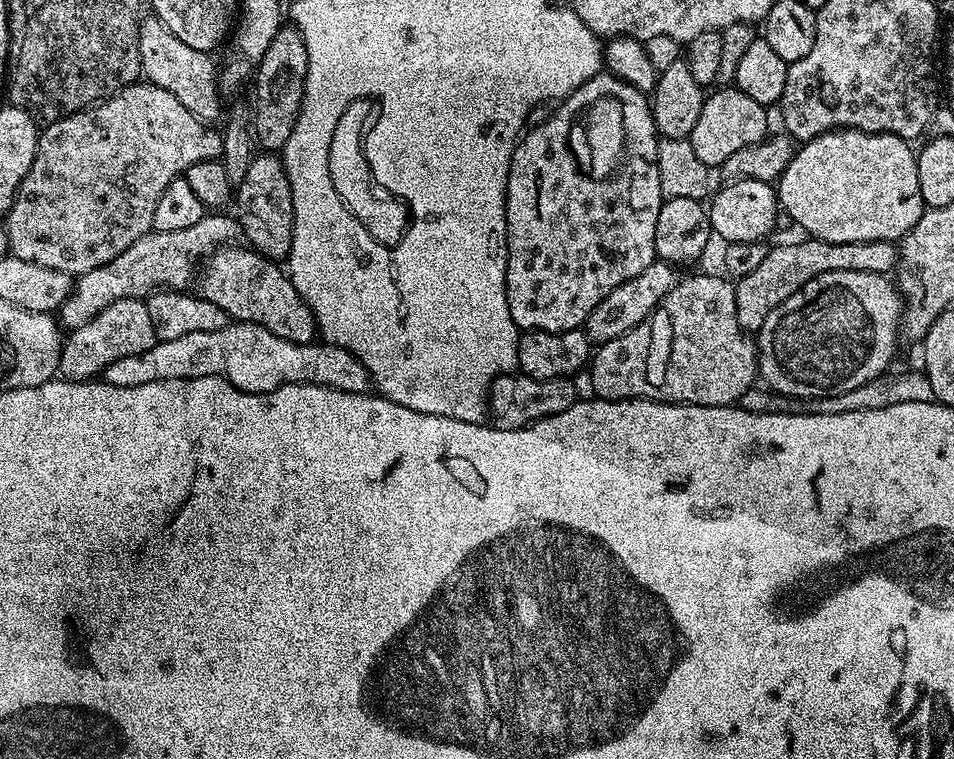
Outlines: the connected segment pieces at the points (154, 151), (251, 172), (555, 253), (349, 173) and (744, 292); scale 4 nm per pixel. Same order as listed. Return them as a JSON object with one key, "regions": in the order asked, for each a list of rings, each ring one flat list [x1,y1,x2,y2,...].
{"regions":[[[147,82,134,83,129,88,114,93,113,96,109,96,108,99,100,101,91,108,84,108,80,112,70,112,61,120,51,121,45,128,48,129,45,132,43,129,36,141,34,162,30,166,26,178,22,178,12,207,6,213,8,246,11,255,22,258,26,262,34,262,38,266,50,266,54,270,73,274,89,272,94,270,94,266,106,266,106,262,110,262,110,258,118,258,118,254,122,254,122,250,126,250,126,246,138,242,138,238,142,238,142,234,153,231,154,206,158,206,158,198,162,198,162,190,166,190,166,186,170,186,170,182,174,182,181,175,182,166,197,164,203,160,219,161,223,154,223,135,219,131,215,132,212,129,215,127,211,123,190,114,190,110,186,110,186,106,182,106,182,102,178,102,178,98,174,98,174,94,170,94,170,90,162,90]],[[265,151,253,155,246,178,240,188,235,189,235,204,234,215,240,222,243,239,270,260,280,262,288,257,294,234,294,202,290,194,290,178,286,178,284,162,279,155]],[[601,74,590,78,585,84,575,88,570,95,563,97,557,104,560,105,557,106,556,113,549,120,542,121,537,128,529,127,521,135,516,148,512,151,512,161,507,170,506,230,508,231,508,265,506,266,506,298,508,299,508,316,514,318,517,328,529,332,569,332,575,328,580,328,587,322,589,314,594,310,594,306,598,306,598,302,602,302,602,298,606,298,606,294,610,294,610,290,618,290,618,286,622,286,622,282,630,282,630,278,642,274,642,270,646,270,646,266,650,266,653,260,657,259,656,251,654,250,654,226,658,226,658,210,664,205,666,199,662,194,662,186,658,178,658,146,660,145,660,140,656,131,656,123,652,117,652,105,645,93,639,92,634,86,622,82,614,75]],[[371,99,352,100,346,105,330,138,330,178,340,203,348,207,356,221,372,235,373,241,394,246,403,240,404,232,410,226,410,213,403,200,392,196,386,186,377,182,364,157,364,133,373,116,374,104]],[[800,238,797,244,780,244,769,247,766,259,752,273,735,281,736,313,738,322,749,334,759,333,762,322,770,318,770,310,782,306,790,294,797,292,806,282,818,278,818,274,830,274,834,270,858,270,873,272,879,276,891,273,898,263,898,248,891,240,878,242,826,242]]]}

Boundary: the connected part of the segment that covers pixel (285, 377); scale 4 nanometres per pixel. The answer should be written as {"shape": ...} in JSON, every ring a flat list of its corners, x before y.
{"shape":[[230,322,222,330,210,330,198,334,182,334,182,338,157,340,146,354,130,354,130,358,118,358,118,362,110,362,102,373,103,383,125,388,126,386,146,386,150,382,163,380,189,380,190,378,206,378,220,376,229,380,241,392,272,392,283,384,317,384,323,388,337,388,343,392,373,391,372,375,350,354,350,350,342,350,327,342,299,344,286,338,278,338,257,324]]}

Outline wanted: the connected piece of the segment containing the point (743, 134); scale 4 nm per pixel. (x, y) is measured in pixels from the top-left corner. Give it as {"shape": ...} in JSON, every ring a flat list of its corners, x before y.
{"shape":[[720,86,712,91,704,97,702,114,698,114,698,122,694,125,690,139,694,146,694,154,698,154,698,158,702,158,704,164,718,166,726,162,730,154,735,154,746,146,754,146,769,135,769,109,754,102,754,98,742,94,735,86]]}

